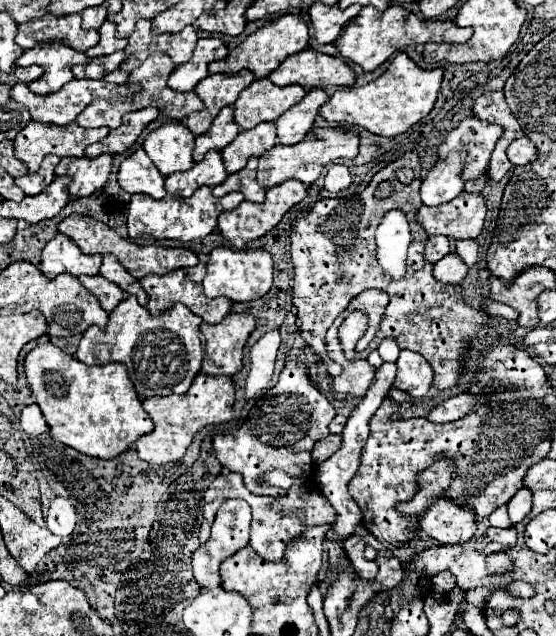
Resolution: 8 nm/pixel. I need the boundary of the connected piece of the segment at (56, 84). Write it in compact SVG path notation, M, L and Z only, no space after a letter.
M42 42L36 44L30 50L24 50L24 54L18 58L18 66L32 66L38 64L44 68L42 78L28 84L28 88L34 94L52 94L58 92L66 82L70 82L72 68L76 64L88 64L90 58L82 52L76 52L70 46L64 46L60 42Z

